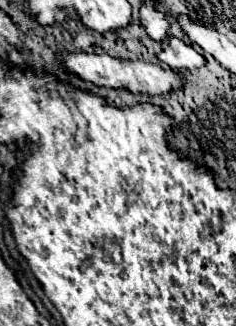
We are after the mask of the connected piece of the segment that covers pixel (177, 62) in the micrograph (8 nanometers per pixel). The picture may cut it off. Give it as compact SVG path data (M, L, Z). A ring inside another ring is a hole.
M169 39L163 45L163 51L159 55L161 61L165 61L173 69L197 69L205 65L203 55L199 55L191 45L185 45L181 39Z

